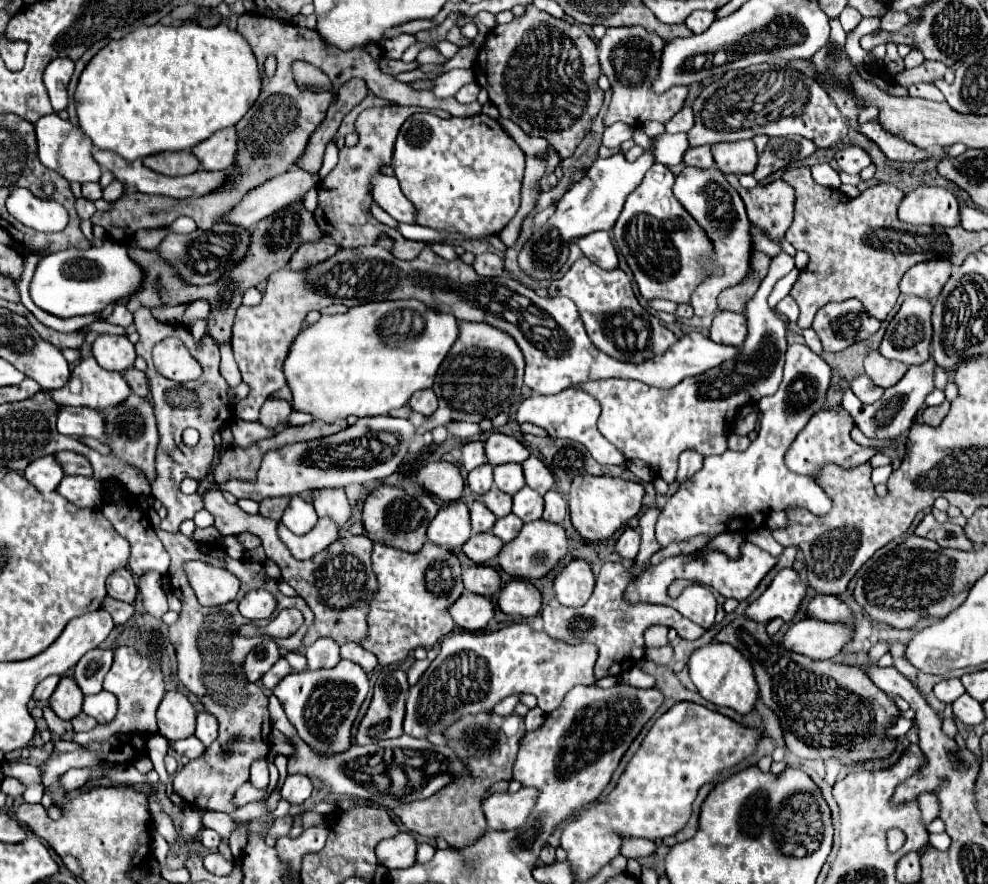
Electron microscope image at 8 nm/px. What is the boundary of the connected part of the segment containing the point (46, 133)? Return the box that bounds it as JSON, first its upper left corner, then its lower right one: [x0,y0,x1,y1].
[34,113,102,183]

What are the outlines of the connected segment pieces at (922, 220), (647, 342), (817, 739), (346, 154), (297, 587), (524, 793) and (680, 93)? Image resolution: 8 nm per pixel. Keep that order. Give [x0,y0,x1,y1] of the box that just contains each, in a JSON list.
[[898,187,960,225],[548,257,678,363],[716,615,900,765],[314,105,423,249],[204,491,378,647],[482,787,538,831],[598,27,688,127]]

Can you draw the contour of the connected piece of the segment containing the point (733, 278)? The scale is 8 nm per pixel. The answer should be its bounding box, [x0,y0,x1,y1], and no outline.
[674,167,752,317]

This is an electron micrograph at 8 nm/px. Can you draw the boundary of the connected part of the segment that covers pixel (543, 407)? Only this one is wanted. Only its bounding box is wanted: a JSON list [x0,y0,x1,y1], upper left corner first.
[516,387,626,465]

